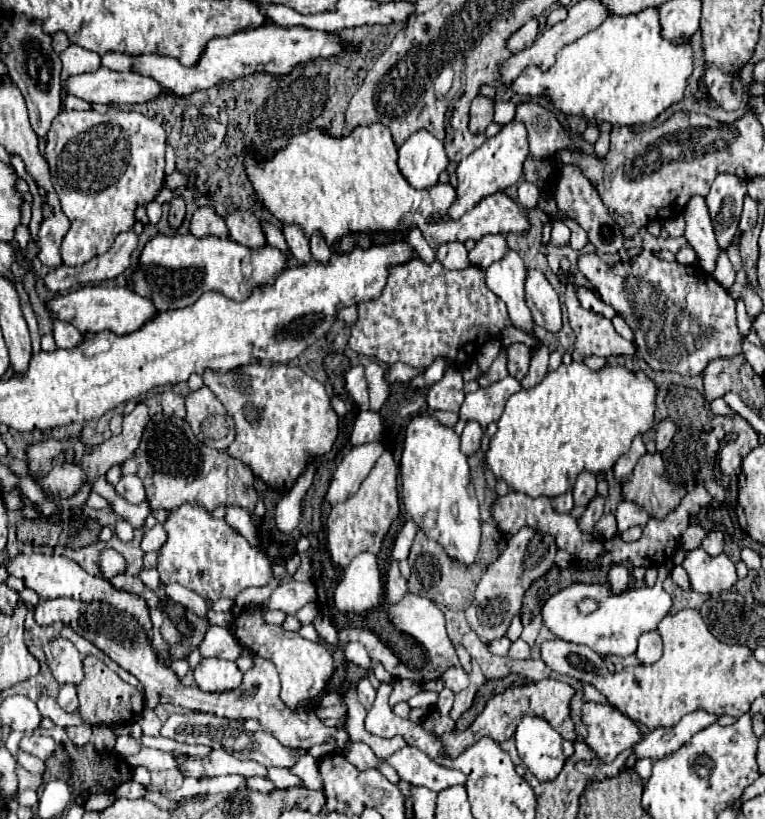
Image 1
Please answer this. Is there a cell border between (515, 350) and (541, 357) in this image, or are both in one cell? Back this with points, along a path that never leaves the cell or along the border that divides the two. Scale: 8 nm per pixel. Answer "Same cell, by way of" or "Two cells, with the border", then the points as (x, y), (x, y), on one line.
Two cells, with the border (521, 382), (525, 378), (525, 375), (527, 374), (530, 365), (530, 360), (532, 359), (533, 351)

